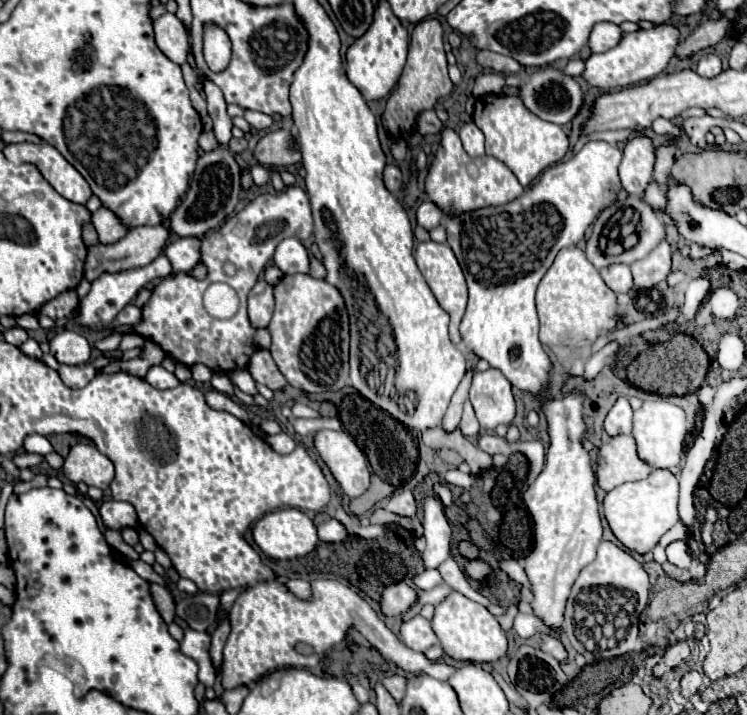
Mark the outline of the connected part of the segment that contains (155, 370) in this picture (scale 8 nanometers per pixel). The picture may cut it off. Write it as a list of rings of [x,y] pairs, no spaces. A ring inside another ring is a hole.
[[[160,365],[150,367],[150,371],[148,371],[148,375],[146,375],[144,379],[146,379],[152,387],[156,387],[156,389],[172,389],[172,387],[176,387],[176,385],[180,383],[174,373],[166,371],[166,369],[160,367]]]

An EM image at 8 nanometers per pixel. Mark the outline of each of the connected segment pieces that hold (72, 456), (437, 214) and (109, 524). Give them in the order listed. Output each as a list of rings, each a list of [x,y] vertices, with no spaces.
[[[78,443],[70,449],[62,473],[72,483],[86,483],[90,487],[108,489],[114,479],[114,465],[112,461],[102,455],[94,445]]]
[[[424,199],[416,209],[416,219],[418,219],[418,225],[430,231],[442,223],[442,211],[432,201]]]
[[[106,501],[100,505],[98,513],[100,513],[100,519],[102,519],[106,529],[122,531],[124,527],[138,525],[138,517],[136,517],[134,507],[130,503],[124,503],[124,501]]]

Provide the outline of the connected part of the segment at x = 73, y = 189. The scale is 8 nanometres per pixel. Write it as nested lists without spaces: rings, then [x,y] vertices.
[[[16,143],[2,149],[4,157],[16,165],[32,163],[40,169],[44,179],[68,201],[86,205],[92,191],[86,179],[48,143]]]

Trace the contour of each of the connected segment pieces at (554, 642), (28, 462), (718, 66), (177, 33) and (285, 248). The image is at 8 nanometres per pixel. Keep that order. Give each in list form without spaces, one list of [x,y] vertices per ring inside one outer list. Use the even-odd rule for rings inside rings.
[[[542,637],[542,649],[556,657],[558,661],[566,661],[566,649],[558,637]]]
[[[26,453],[22,455],[17,455],[13,462],[19,468],[31,468],[35,465],[38,465],[44,461],[44,456],[38,454]]]
[[[714,53],[702,55],[700,61],[698,61],[696,73],[702,75],[702,77],[714,77],[714,75],[720,75],[720,73],[722,73],[722,61],[720,61],[720,57],[716,57]]]
[[[164,13],[154,21],[154,35],[158,49],[174,63],[182,65],[188,53],[188,35],[174,13]]]
[[[288,237],[274,251],[274,263],[282,273],[308,273],[310,269],[310,251],[300,243],[300,239]]]

